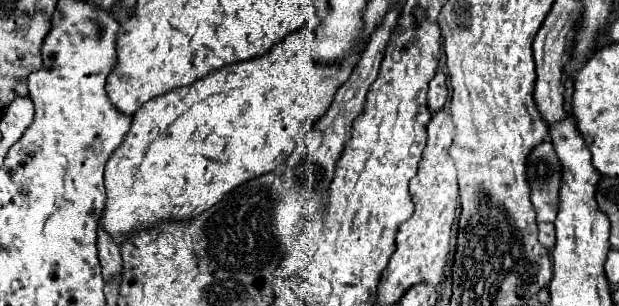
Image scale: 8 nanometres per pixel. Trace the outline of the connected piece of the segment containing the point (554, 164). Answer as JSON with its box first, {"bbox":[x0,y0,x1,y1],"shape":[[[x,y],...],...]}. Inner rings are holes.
{"bbox":[528,142,562,222],"shape":[[[540,142],[528,154],[528,184],[530,198],[538,222],[554,222],[558,214],[558,192],[562,182],[562,166],[552,142]]]}

